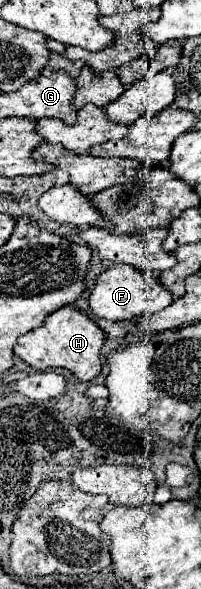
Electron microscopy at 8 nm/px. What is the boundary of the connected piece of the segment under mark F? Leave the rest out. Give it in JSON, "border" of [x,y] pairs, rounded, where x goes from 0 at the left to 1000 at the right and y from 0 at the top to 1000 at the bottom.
{"border":[[[557,450],[527,460],[507,460],[438,504],[438,518],[468,528],[478,538],[547,542],[547,545],[607,545],[607,542],[667,542],[697,535],[776,531],[856,514],[856,501],[816,494],[816,487],[786,480],[786,470],[756,463],[687,460],[647,450]]]}

